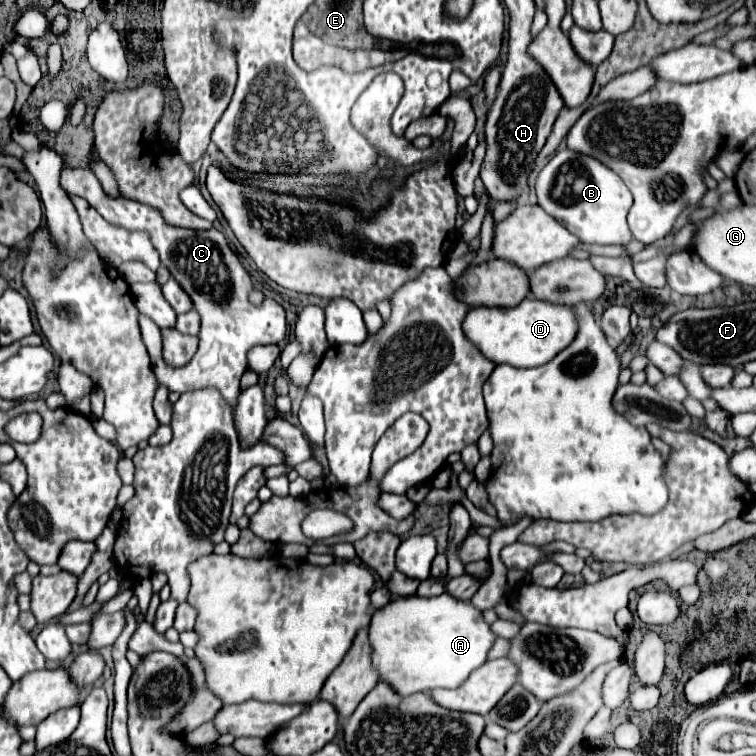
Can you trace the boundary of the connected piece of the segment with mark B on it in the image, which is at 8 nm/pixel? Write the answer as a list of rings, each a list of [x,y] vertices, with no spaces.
[[[572,150],[556,152],[542,168],[536,180],[538,204],[554,216],[568,232],[586,244],[628,244],[632,234],[626,224],[626,214],[632,206],[632,194],[622,178],[592,156]]]

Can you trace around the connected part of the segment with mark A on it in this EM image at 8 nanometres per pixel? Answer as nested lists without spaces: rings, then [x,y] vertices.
[[[450,594],[434,598],[394,598],[382,612],[374,612],[370,622],[374,670],[380,682],[398,690],[398,696],[460,686],[472,670],[486,662],[486,654],[494,640],[482,612],[470,602],[460,602]]]

